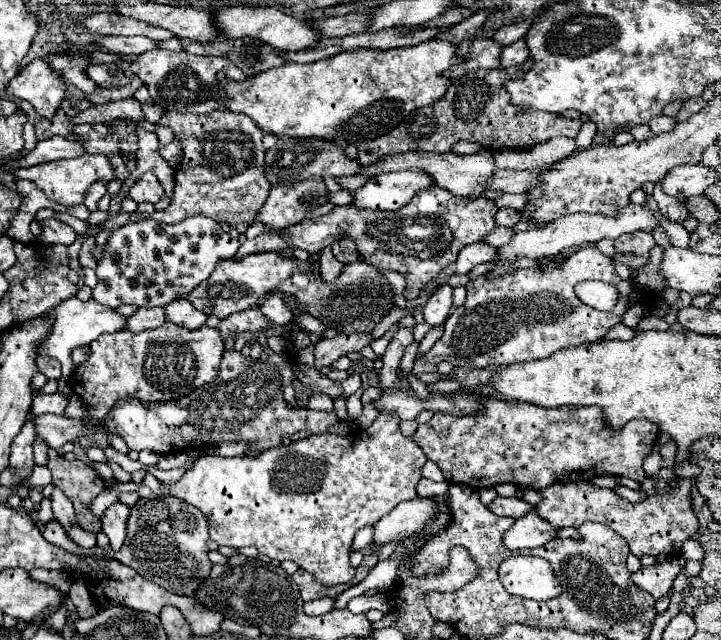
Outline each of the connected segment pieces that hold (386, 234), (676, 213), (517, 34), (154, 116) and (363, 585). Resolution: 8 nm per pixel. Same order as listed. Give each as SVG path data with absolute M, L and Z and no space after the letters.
M432 185L428 187L428 191L420 191L420 195L414 195L412 203L408 203L408 207L402 207L396 213L356 211L356 207L344 205L334 207L334 211L318 219L304 219L286 229L262 233L256 239L244 241L234 259L238 261L252 253L282 251L290 247L304 249L310 255L314 255L338 239L352 239L364 261L368 261L374 267L392 269L404 275L406 279L404 297L416 299L422 285L432 281L442 267L452 263L462 247L482 241L488 235L488 231L494 229L496 211L498 211L496 205L486 197L466 201L464 197L454 197L452 193Z
M656 183L654 187L654 199L658 201L658 207L660 207L660 213L674 221L674 223L682 223L686 217L688 217L688 211L684 211L682 203L678 199L672 199L670 195L664 195L664 191L660 191L660 183Z
M534 15L532 19L522 21L522 23L506 25L506 27L502 27L502 29L498 29L498 31L492 35L492 39L494 39L498 45L506 47L506 45L510 45L510 43L514 43L514 41L522 39L522 37L526 35L526 31L530 29L530 23L534 23L534 19L536 19L536 15Z
M142 103L140 105L142 107L142 113L144 113L144 119L148 121L148 123L158 123L160 121L160 117L164 115L164 111L162 111L162 107L158 107L156 103Z
M390 555L388 559L380 561L372 571L370 575L360 581L358 585L352 585L350 589L346 589L342 595L338 595L334 607L346 607L348 601L352 597L358 597L358 595L364 595L366 591L370 589L380 589L380 591L388 591L396 585L396 573L398 573L398 565L400 565L400 559L398 555Z

